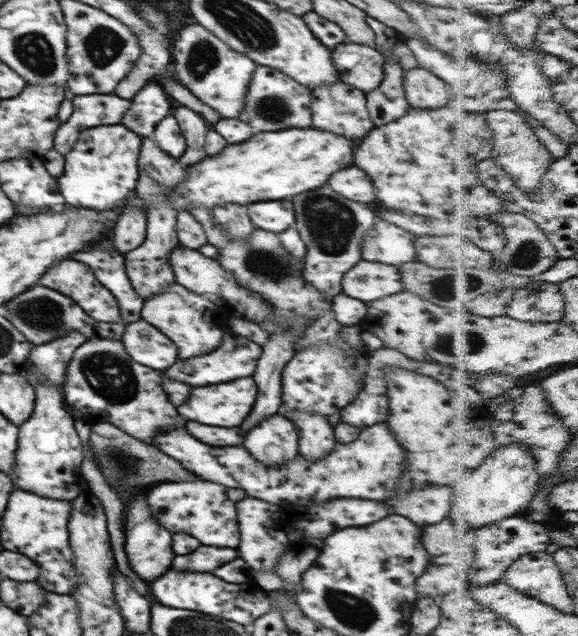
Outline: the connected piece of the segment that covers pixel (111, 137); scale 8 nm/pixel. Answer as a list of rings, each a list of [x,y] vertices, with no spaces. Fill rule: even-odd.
[[[121,123],[87,128],[65,156],[65,174],[59,178],[59,190],[67,204],[109,210],[129,199],[139,180],[138,158],[142,137]]]

